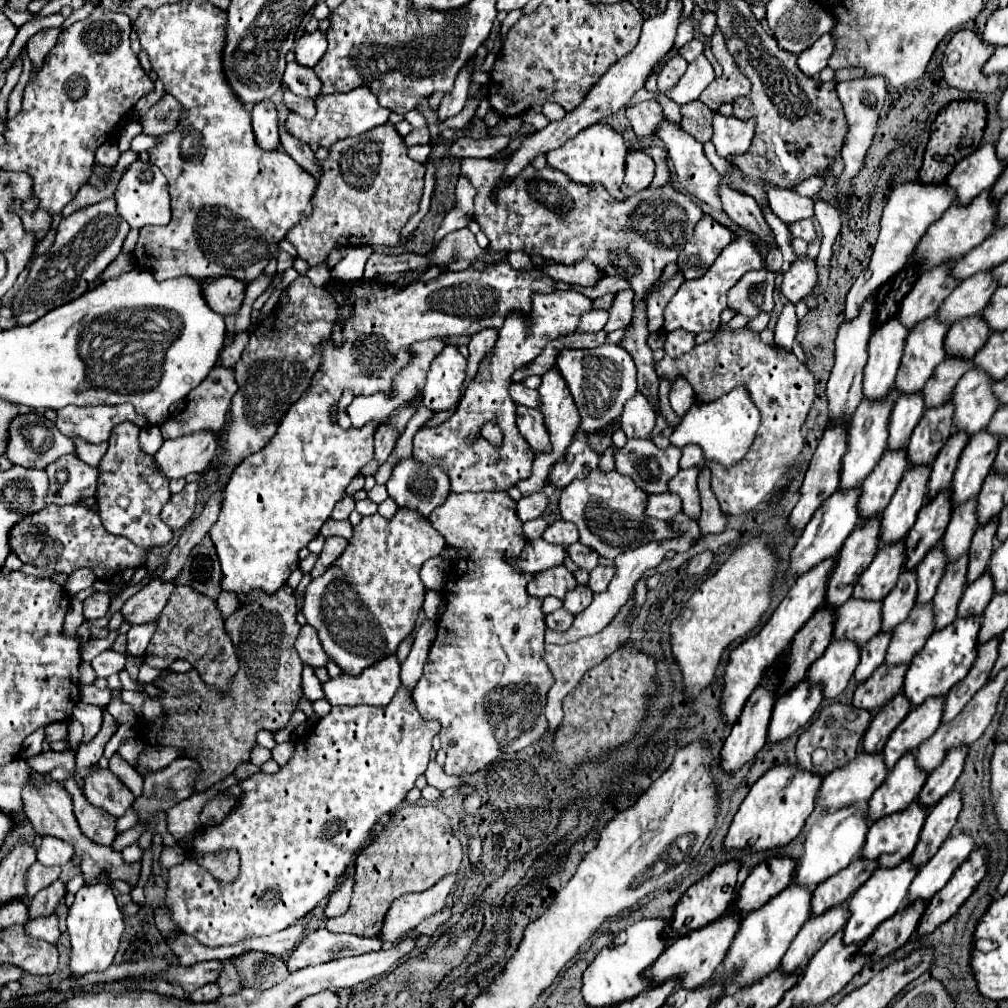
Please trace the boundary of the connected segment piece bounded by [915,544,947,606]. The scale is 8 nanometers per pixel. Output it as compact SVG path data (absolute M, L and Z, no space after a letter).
M941 544L935 546L933 552L929 552L925 556L925 560L915 568L915 574L917 574L917 606L921 604L929 604L935 596L935 590L937 590L937 584L943 576L943 570L945 570L945 554L941 550Z

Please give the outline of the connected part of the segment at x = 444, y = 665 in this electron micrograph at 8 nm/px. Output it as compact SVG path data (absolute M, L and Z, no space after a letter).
M451 492L449 498L429 514L431 524L443 534L449 546L465 548L457 564L457 570L463 572L455 572L445 586L445 612L439 618L437 638L425 662L423 680L427 680L429 686L415 686L413 690L413 700L421 716L435 718L443 726L439 738L441 748L447 752L443 769L448 775L473 774L503 754L511 754L511 750L531 746L547 732L545 702L553 684L553 674L543 662L545 614L541 610L541 600L529 598L527 594L527 582L533 576L515 570L505 560L507 552L515 558L527 542L521 528L523 522L517 518L515 508L517 502L507 492Z

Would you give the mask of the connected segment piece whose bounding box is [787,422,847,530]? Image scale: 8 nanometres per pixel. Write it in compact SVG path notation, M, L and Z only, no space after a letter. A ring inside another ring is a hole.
M835 422L833 426L829 426L811 458L811 464L805 472L805 480L801 486L801 496L799 502L795 504L795 508L791 510L787 524L791 530L803 530L809 522L809 518L815 514L815 510L825 502L825 498L829 498L835 490L837 490L837 482L839 482L839 470L841 470L841 458L845 454L845 438L847 438L847 424Z

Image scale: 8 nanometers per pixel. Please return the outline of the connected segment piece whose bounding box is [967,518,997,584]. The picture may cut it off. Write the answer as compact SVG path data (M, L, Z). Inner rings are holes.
M993 518L989 524L977 528L971 548L969 548L969 570L967 570L967 584L975 582L977 576L981 576L987 570L987 564L993 554L993 538L997 532L997 518Z

